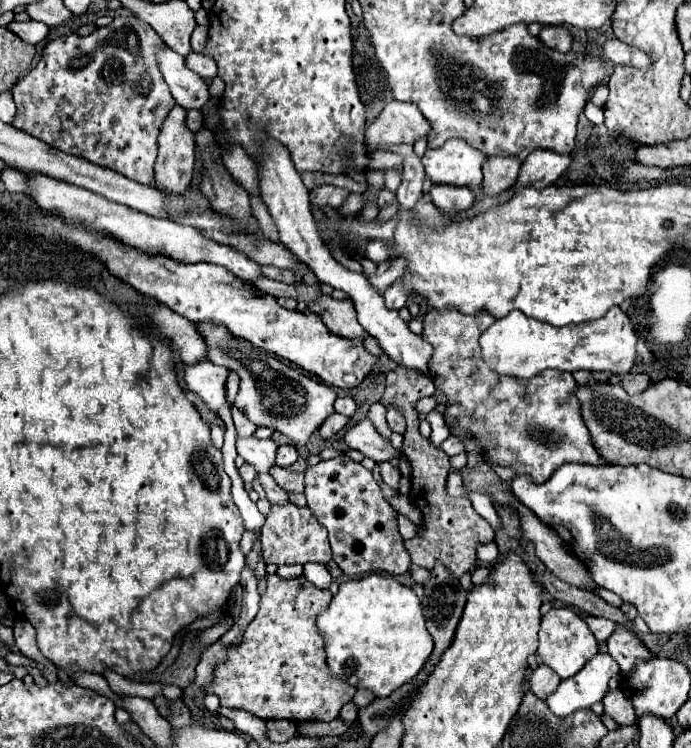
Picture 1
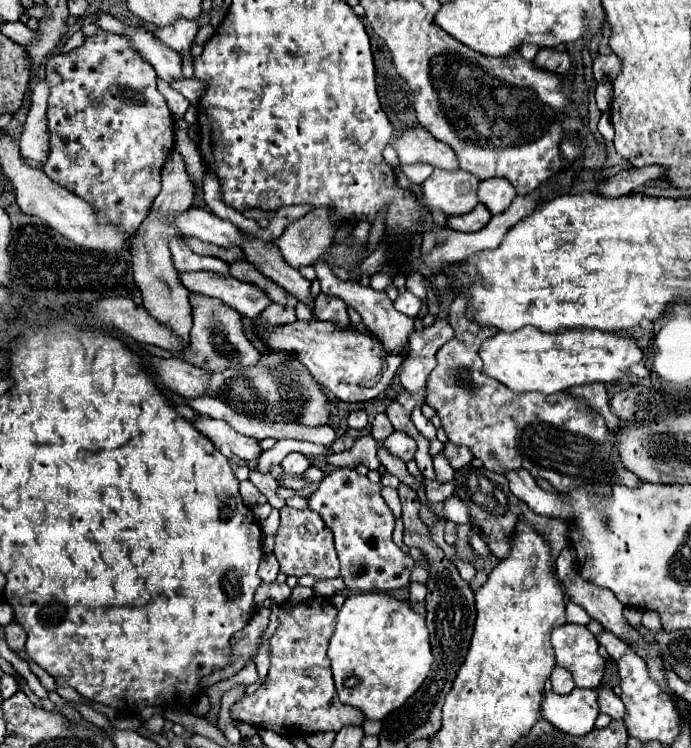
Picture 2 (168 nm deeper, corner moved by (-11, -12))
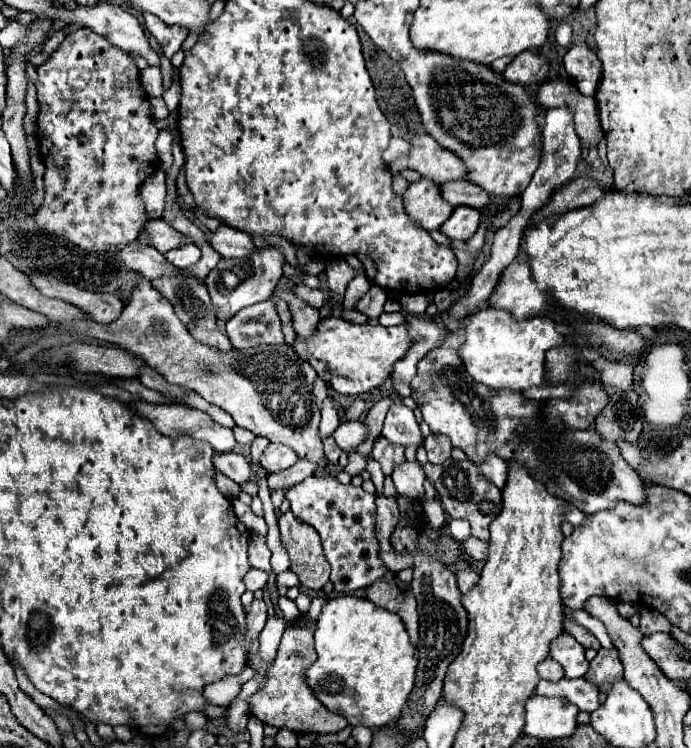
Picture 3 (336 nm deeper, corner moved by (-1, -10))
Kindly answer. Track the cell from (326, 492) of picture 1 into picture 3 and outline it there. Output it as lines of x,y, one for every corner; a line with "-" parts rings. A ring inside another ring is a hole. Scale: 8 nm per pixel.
310,476
286,492
290,510
306,524
314,526
322,538
324,554
332,566
330,580
340,594
366,588
380,580
388,566
380,558
380,546
376,538
376,504
374,496
356,488
354,484
342,484
336,476

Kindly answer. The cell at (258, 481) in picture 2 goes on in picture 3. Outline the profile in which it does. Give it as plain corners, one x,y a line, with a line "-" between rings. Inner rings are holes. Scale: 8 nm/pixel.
226,452
226,454
218,454
214,456
214,466
216,470
220,470
222,474
226,474
228,478
232,478
238,484
250,482
252,476
252,466
250,462
238,454
238,452

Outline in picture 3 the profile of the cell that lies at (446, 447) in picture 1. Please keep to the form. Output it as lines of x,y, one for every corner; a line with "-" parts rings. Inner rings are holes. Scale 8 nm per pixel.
430,434
424,440
424,448
428,452
428,462
430,464
444,464
450,458
450,452
452,452
450,440
442,434

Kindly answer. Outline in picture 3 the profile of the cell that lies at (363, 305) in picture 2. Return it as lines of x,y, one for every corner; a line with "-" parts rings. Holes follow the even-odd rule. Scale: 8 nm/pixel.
372,284
370,290
356,302
356,310
366,314
370,318
370,322
376,322
380,318
380,314
384,312
382,306
384,306
386,298
388,298
386,290
382,286
378,286
378,284

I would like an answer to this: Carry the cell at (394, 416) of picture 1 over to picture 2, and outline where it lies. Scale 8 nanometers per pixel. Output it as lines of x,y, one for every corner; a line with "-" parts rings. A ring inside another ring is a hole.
394,432
384,440
384,448
394,454
396,458
400,458
402,462
410,462
414,460
414,452
416,452
416,440
410,438
404,432

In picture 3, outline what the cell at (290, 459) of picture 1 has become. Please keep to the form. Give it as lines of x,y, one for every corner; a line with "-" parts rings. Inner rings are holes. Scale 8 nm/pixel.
268,444
268,448
262,454
262,466
268,472
282,472
290,466
294,466
294,462
298,460
298,456
294,454
294,450
290,450
288,446
282,444

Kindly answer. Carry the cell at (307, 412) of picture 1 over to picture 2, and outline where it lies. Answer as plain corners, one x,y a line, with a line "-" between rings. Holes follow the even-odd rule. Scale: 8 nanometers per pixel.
190,294
190,304
194,312
194,328
190,330
190,344
184,350
186,362
212,372
222,372
228,366
252,366
258,362
260,352
244,336
242,316
234,308
204,294

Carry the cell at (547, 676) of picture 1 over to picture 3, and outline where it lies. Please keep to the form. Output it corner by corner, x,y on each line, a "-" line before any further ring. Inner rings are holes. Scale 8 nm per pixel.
546,658
538,664
538,676
548,682
560,682
564,678
564,670
558,662
554,662
552,658

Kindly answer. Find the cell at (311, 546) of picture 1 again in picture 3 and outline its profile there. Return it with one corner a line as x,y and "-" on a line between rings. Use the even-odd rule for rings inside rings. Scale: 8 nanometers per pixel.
284,512
278,524
282,546
290,556
290,570
298,574
302,586
320,590
330,578
330,564
324,556
320,534
292,512

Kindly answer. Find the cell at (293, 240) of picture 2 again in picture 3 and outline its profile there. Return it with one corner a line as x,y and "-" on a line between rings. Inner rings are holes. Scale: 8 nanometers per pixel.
266,246
266,248
256,248
250,256
246,258
232,258
232,260
220,260
218,266
208,274
208,280
206,280
206,286
208,286
208,292
210,292
210,298
214,302
214,306
218,308
218,318
220,320
228,320
232,318
240,308
244,306
252,306
256,302
262,302
262,300
268,300
272,294
274,294
274,288
278,284
278,280
282,278
284,274
284,264
286,264
286,256
282,254
280,248
272,248
272,246
-
222,272
234,272
236,276
240,276
240,282
236,288
224,288
220,284
220,278
222,278

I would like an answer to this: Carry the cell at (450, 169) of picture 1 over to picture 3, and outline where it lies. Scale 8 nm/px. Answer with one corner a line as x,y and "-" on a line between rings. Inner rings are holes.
420,178
408,186
404,194
404,206
406,212
426,230
440,228
440,224
446,222
454,210
454,206
442,198
440,184
428,178

